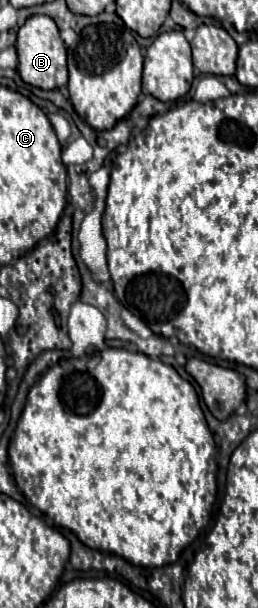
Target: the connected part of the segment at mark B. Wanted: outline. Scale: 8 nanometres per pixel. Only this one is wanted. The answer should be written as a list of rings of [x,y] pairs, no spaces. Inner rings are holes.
[[[48,16],[28,18],[26,24],[18,30],[16,50],[18,50],[18,74],[26,84],[36,86],[40,90],[54,90],[54,88],[66,86],[66,82],[68,82],[66,46],[62,42],[52,18],[48,18]]]

